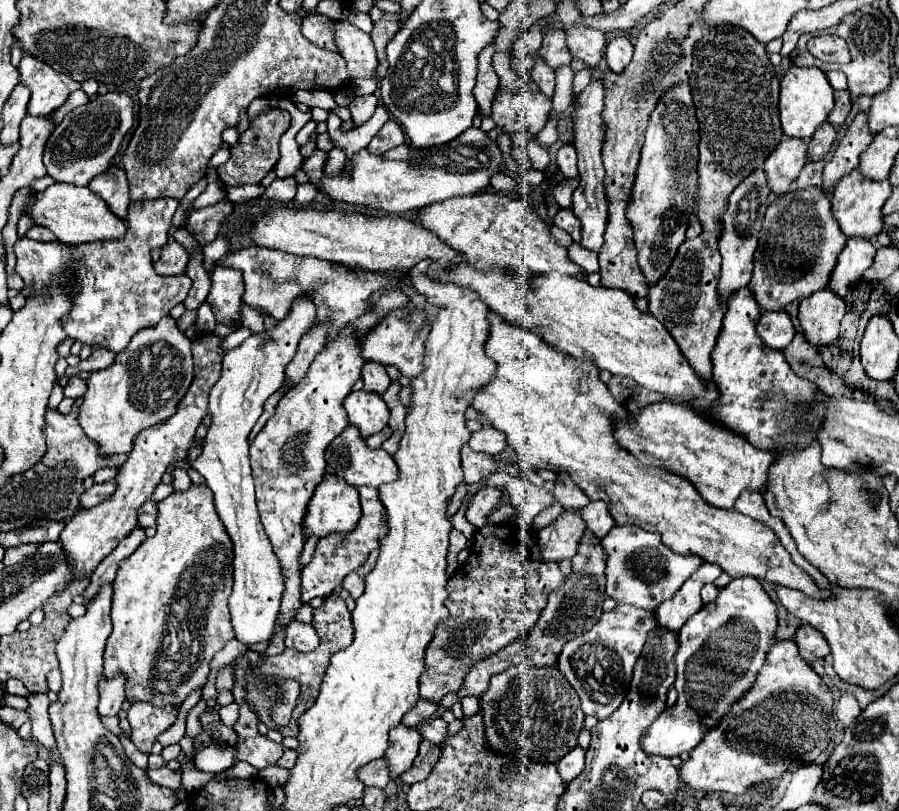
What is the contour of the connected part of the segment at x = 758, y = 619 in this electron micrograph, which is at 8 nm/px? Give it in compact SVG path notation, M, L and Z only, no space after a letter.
M755 577L731 579L731 583L719 591L719 597L691 615L687 625L679 631L679 649L675 653L675 689L679 699L647 729L643 735L643 751L661 757L693 751L699 741L719 725L719 713L721 717L727 715L733 703L753 687L767 651L775 643L775 633L777 607L761 583Z

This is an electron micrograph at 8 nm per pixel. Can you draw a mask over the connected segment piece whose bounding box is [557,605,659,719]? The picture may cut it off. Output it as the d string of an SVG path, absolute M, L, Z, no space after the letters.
M617 605L613 611L603 613L591 631L563 647L557 667L577 691L585 715L605 719L623 703L633 677L635 661L639 659L649 633L657 627L659 623L653 613L635 605Z

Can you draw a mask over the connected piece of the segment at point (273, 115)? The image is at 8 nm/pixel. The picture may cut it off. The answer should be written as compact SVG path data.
M269 109L267 113L261 113L249 125L249 129L241 133L239 145L231 149L231 159L225 165L217 167L217 175L223 179L223 183L229 187L239 187L251 181L259 181L259 177L265 177L279 159L279 139L289 129L289 125L291 125L291 117L283 109Z

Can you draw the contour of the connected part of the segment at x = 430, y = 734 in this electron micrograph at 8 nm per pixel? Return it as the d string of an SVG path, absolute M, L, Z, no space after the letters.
M435 717L431 721L425 721L421 727L421 735L431 743L441 743L447 737L447 723L441 717Z

